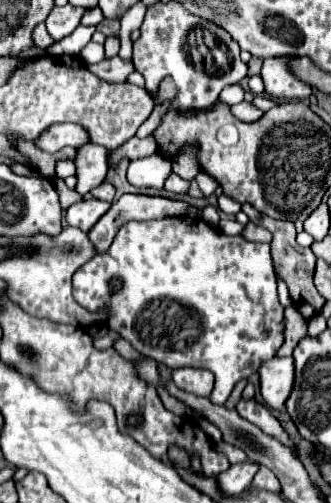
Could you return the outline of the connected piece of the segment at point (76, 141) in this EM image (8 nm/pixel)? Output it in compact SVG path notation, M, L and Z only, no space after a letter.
M59 124L59 126L51 126L51 130L43 134L43 140L39 138L39 142L35 144L45 152L59 152L65 146L81 148L89 142L91 138L81 124Z

